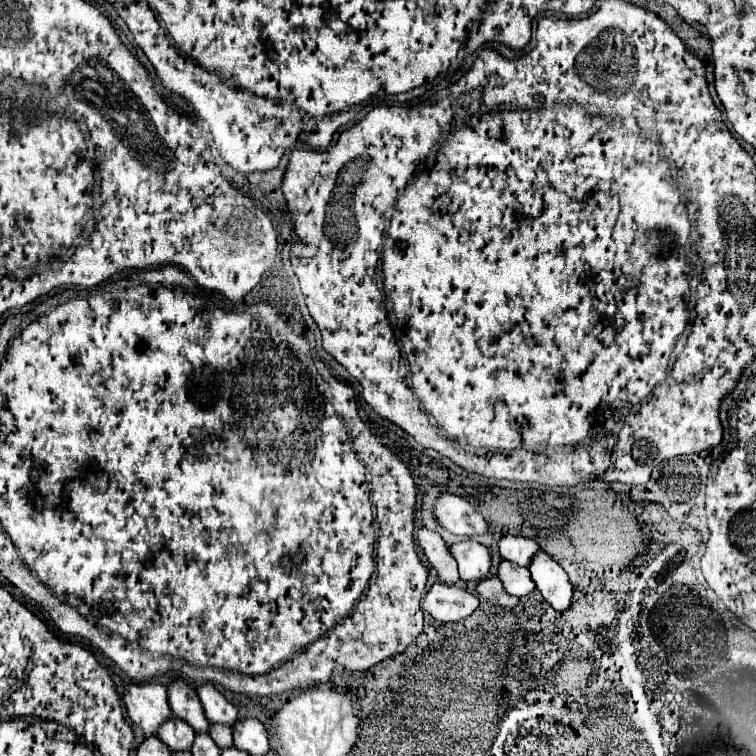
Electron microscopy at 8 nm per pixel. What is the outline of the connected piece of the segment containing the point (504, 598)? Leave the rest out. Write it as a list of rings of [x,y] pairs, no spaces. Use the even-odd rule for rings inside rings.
[[[485,577],[483,581],[477,583],[475,587],[475,593],[485,599],[487,603],[491,605],[501,605],[501,607],[507,607],[507,609],[513,609],[513,605],[517,603],[517,597],[505,593],[501,581],[497,577]]]

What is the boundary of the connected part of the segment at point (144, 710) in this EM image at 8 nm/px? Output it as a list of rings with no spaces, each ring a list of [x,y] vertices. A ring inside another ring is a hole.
[[[159,681],[125,685],[123,701],[129,719],[139,725],[147,735],[155,735],[157,727],[171,713],[171,707],[167,703],[167,691]]]

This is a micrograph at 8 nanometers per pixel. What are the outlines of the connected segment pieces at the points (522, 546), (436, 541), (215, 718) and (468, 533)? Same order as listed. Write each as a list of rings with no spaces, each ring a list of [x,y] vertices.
[[[505,535],[499,539],[497,543],[497,555],[501,559],[513,561],[517,565],[527,567],[531,557],[539,551],[539,545],[533,539],[527,537],[513,537],[513,535]]]
[[[419,527],[417,529],[417,543],[423,549],[427,561],[431,563],[431,567],[437,571],[439,579],[447,585],[453,585],[459,581],[459,571],[457,571],[457,563],[451,557],[447,545],[443,543],[443,539],[429,531],[427,527]]]
[[[203,683],[201,687],[197,687],[197,695],[199,701],[203,705],[205,717],[211,723],[223,723],[223,725],[233,725],[237,721],[237,709],[235,705],[231,705],[221,691],[217,691],[217,687],[213,683]]]
[[[451,493],[435,499],[433,517],[443,529],[459,537],[473,537],[487,531],[487,521],[463,497]]]

